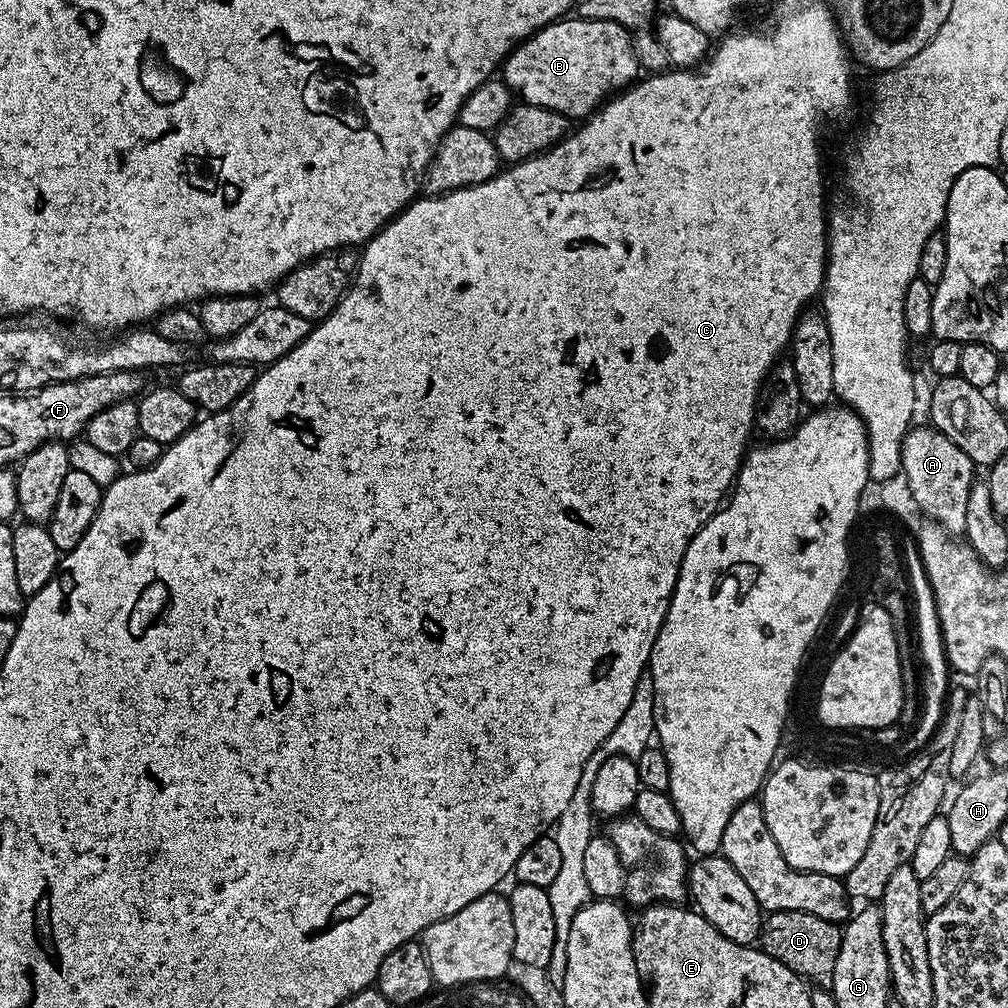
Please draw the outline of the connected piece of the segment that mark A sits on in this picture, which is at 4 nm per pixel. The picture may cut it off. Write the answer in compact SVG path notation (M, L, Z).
M931 426L916 427L909 427L900 451L913 500L929 521L941 524L947 532L963 533L966 526L966 502L974 483L973 462L938 429Z

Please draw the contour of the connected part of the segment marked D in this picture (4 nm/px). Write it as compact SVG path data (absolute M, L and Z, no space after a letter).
M798 910L770 912L763 917L758 947L805 981L828 986L834 978L834 962L838 962L841 931L841 925L826 922L826 918L814 918L814 914Z

